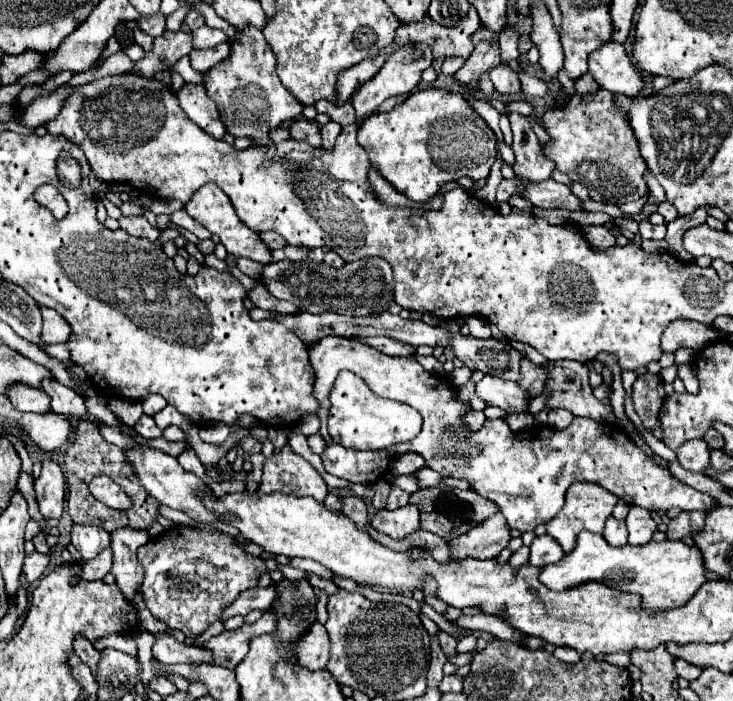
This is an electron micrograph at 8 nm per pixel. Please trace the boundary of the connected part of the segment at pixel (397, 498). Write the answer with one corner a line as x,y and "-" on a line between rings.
391,487
391,493
387,497
387,509
397,509
401,505
407,505
409,503
409,493
405,493
403,489
399,487

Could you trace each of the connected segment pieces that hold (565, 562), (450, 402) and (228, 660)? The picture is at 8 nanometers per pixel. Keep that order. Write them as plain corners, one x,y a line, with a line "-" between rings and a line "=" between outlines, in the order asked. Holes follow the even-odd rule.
583,531
577,539
577,547
567,553
559,563
547,565
541,571
541,583
553,591
571,589
589,579
601,581
619,591
643,595
643,605
651,609
673,609
683,607
707,581
705,577
705,559
699,547
689,547
683,541
649,541
645,545
625,545
611,547
603,535
=
325,337
309,351
309,361
315,371
313,397
319,401
319,433
327,441
327,447
321,453
323,467
327,473
349,483
371,485
385,473
393,455
417,453
425,459
425,467
441,473
443,477
463,479
475,489
475,493
495,501
499,511
509,521
509,527
519,529
521,533
533,531
539,523
553,519
565,503
565,489
577,481
597,483
615,493
621,501
649,507
653,511
667,511
672,507
683,511
709,511
717,505
715,497
681,483
667,469
647,457
619,425
597,425
597,421
575,417
567,429
535,425
523,431
511,431
505,419
485,419
481,429
471,431
463,423
465,413
471,411
469,401
461,401
457,397
455,385
447,377
443,379
439,375
427,373
413,355
389,357
355,339
-
341,369
349,369
363,377
373,393
417,409
423,417
421,433
409,443
381,451
353,451
337,445
329,437
325,423
329,409
329,389
333,387
333,381
=
265,611
257,623
243,625
235,631
223,631
221,635
203,643
203,649
213,653
213,661
209,661
211,665
235,671
235,667
241,663
241,659
249,651
251,637
271,633
273,629
275,629
275,617
271,611

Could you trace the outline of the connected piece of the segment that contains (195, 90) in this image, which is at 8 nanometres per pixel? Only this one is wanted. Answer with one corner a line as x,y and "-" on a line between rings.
185,83
179,91
175,91
175,95
179,99
183,113
195,125
199,125
205,133
209,133
215,139
221,139
225,135
225,127
217,113
217,105
213,105
213,101
209,101
203,85

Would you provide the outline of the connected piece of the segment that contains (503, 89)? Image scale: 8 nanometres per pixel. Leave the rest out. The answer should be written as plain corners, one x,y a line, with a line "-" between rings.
497,65
497,69
489,71
489,77
495,85
495,91
499,91
503,95
519,95
521,93
519,77
509,65

